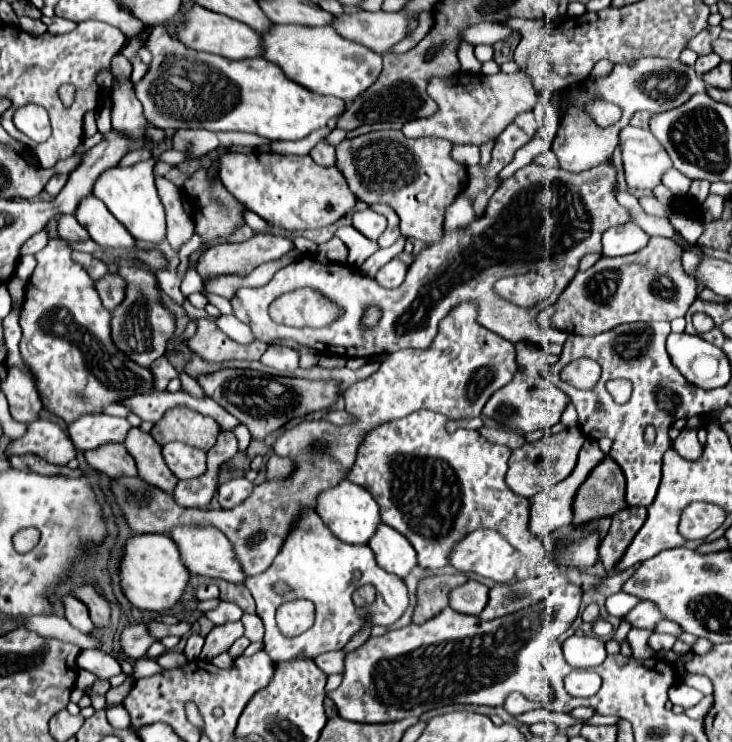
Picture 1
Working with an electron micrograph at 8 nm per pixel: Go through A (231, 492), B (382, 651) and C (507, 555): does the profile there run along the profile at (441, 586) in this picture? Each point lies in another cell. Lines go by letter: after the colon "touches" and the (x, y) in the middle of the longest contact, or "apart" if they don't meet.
A: apart
B: touches (430, 618)
C: touches (462, 572)

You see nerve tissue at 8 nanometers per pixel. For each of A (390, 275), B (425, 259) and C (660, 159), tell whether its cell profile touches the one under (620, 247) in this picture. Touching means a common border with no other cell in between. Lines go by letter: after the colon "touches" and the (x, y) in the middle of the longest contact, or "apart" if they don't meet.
A: apart
B: touches (608, 228)
C: apart

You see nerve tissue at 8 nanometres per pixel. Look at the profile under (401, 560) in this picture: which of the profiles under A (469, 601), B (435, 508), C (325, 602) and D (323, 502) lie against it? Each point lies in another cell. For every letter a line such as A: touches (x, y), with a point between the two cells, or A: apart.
A: apart
B: touches (404, 536)
C: touches (380, 565)
D: touches (374, 532)

